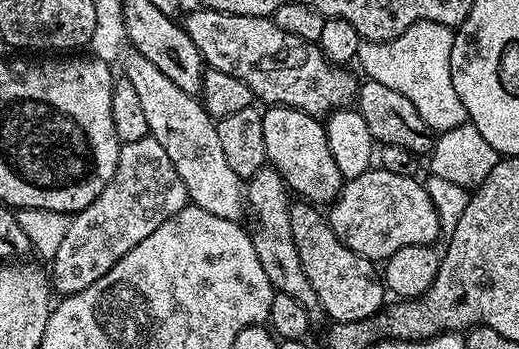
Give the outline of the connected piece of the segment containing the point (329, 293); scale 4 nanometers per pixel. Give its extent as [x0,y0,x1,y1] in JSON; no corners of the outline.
[291,201,388,322]

